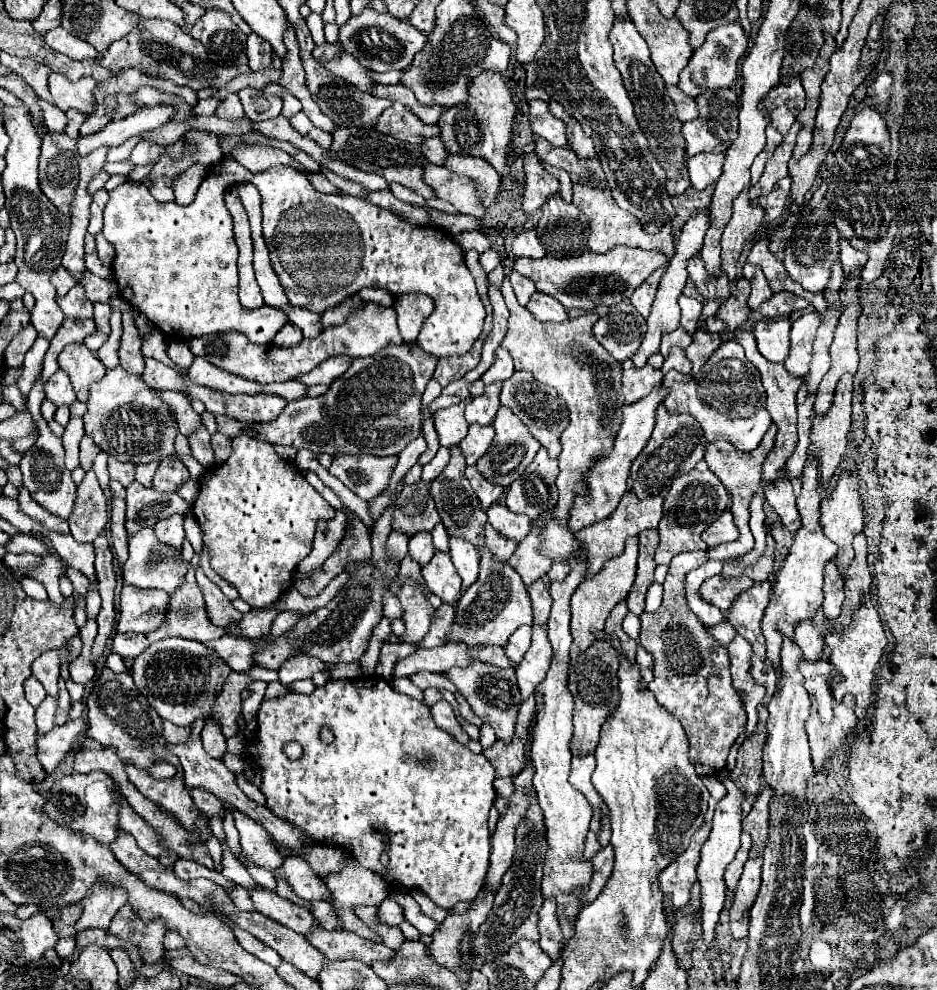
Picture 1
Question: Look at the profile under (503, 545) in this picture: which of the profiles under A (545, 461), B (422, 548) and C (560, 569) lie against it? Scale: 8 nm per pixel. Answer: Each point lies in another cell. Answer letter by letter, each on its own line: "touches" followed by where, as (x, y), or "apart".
A: apart
B: apart
C: apart

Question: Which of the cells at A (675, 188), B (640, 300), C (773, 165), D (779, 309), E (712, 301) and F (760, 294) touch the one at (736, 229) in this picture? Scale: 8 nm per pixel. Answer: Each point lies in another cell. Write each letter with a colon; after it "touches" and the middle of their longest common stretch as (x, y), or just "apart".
A: apart
B: apart
C: touches (748, 197)
D: apart
E: touches (726, 276)
F: apart

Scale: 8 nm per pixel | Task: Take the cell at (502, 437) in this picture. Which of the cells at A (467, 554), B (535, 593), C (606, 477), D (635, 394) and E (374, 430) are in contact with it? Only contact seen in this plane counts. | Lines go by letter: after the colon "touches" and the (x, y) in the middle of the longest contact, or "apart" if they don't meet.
A: apart
B: apart
C: apart
D: apart
E: apart

